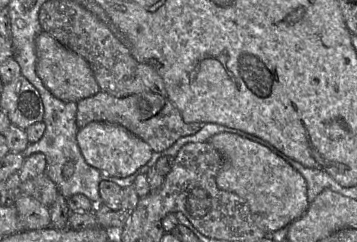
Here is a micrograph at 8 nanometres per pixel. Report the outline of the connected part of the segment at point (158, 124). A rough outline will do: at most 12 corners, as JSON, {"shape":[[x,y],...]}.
{"shape":[[106,92],[77,104],[79,129],[118,124],[162,152],[206,123],[166,97]]}

